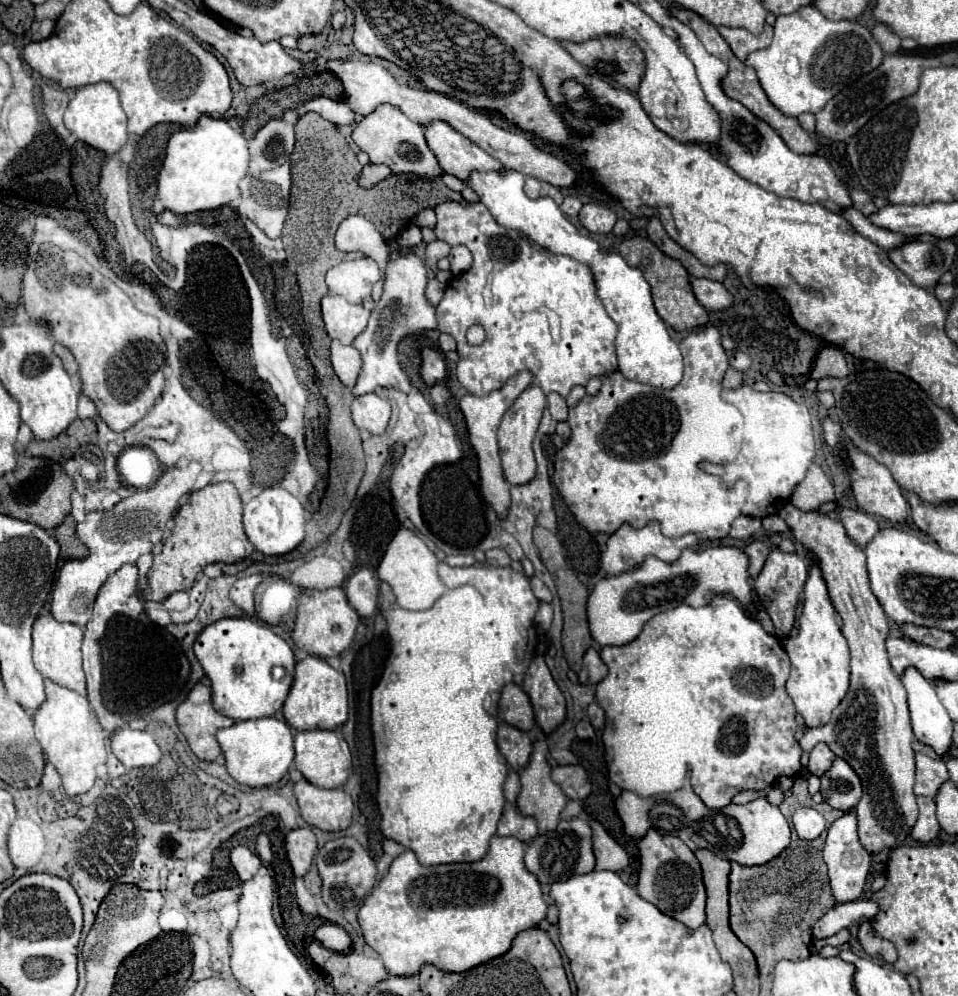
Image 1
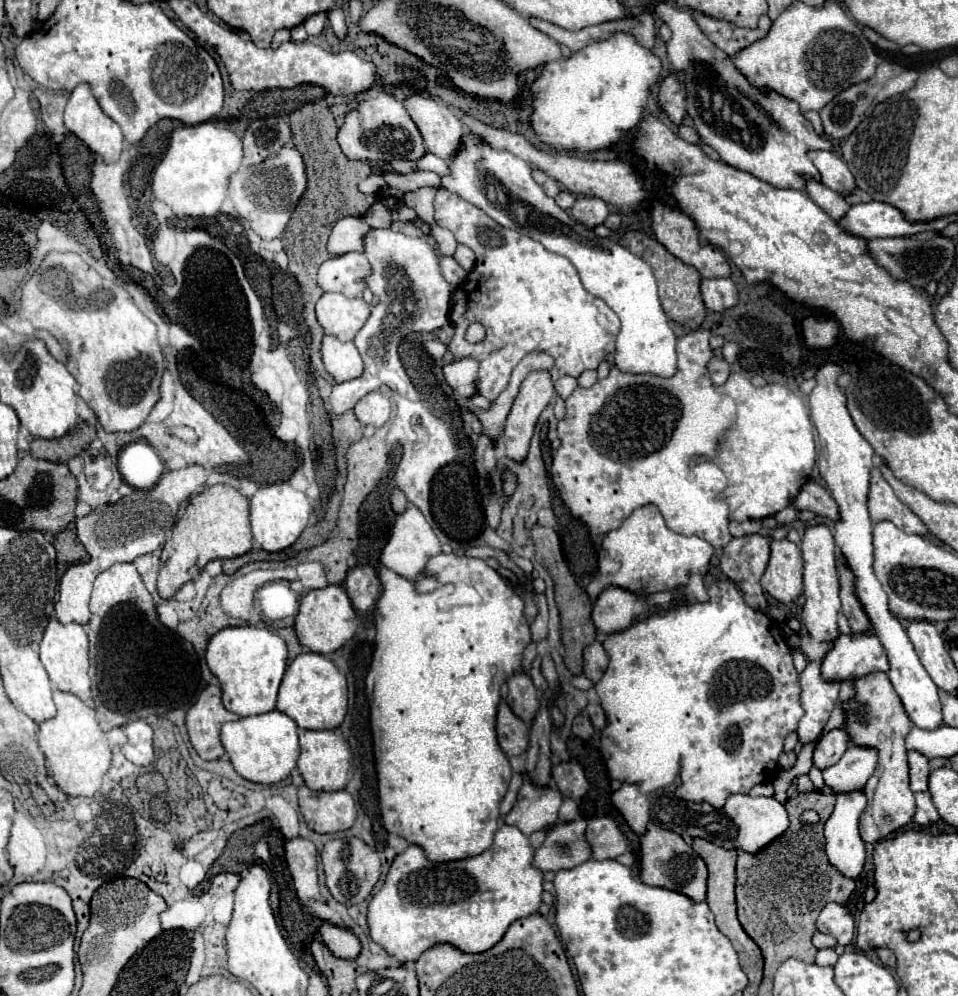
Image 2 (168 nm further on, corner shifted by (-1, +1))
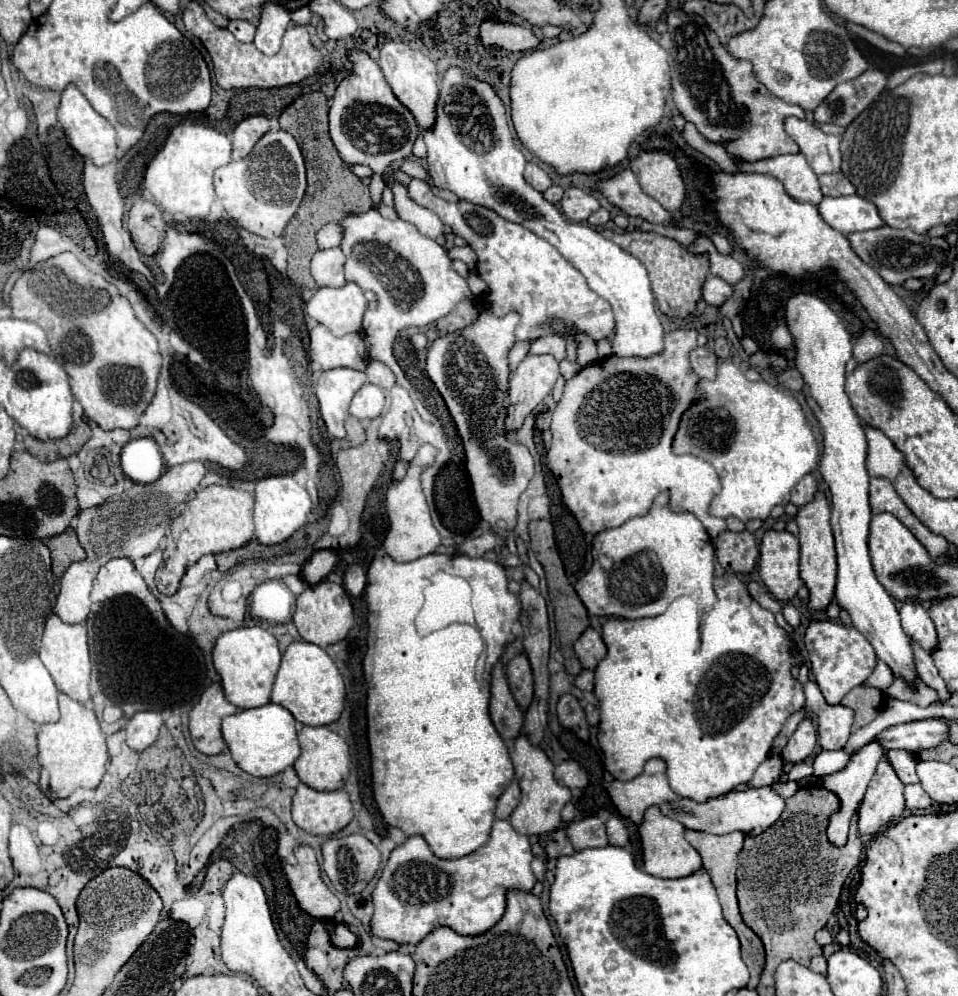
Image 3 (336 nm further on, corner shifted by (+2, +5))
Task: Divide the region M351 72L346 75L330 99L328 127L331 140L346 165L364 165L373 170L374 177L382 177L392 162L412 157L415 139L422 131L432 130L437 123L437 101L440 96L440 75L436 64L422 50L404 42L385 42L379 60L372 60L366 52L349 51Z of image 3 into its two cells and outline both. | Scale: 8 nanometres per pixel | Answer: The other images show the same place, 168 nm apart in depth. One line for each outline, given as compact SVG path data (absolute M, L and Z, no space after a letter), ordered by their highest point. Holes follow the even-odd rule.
M385 42L381 48L378 64L385 79L393 89L397 100L413 114L420 131L432 130L437 123L437 101L440 96L440 75L436 64L422 50L404 42Z
M349 51L351 72L346 75L330 99L328 127L331 140L346 165L364 165L382 177L392 162L412 157L419 126L404 104L397 100L385 79L381 65L366 52Z

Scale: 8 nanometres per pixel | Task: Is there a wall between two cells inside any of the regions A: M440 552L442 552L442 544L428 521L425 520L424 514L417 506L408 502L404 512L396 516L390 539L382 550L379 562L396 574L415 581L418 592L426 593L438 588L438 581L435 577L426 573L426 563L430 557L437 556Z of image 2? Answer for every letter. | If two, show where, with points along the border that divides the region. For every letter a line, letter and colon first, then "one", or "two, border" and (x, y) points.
A: one

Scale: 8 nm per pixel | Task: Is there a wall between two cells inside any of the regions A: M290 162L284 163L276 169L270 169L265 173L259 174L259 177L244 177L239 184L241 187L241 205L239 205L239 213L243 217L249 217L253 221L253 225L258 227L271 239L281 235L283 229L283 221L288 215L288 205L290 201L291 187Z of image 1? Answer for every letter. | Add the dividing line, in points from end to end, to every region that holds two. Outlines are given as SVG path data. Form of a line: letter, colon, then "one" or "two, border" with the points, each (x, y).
A: one

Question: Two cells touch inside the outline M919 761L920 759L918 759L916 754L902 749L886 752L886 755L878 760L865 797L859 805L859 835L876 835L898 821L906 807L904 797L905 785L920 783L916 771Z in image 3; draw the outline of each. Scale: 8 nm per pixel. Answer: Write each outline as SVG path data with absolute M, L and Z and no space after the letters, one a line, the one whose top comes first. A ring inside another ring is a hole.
M895 749L886 752L886 757L904 785L920 783L916 771L917 763L920 759L918 759L916 754L907 750Z
M884 755L878 760L865 797L859 805L859 835L876 835L898 821L906 807L904 788L905 785Z

